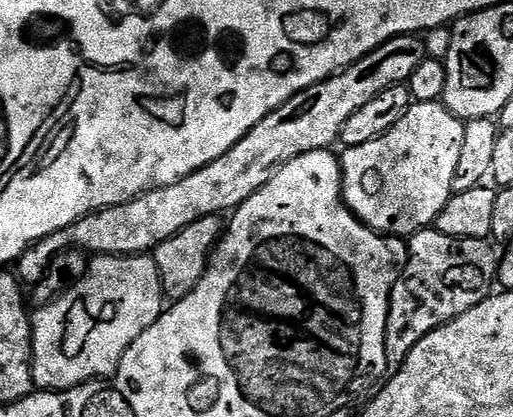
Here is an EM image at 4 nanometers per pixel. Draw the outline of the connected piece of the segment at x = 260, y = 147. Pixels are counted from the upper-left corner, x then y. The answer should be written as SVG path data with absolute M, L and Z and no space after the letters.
M397 35L384 41L384 45L372 49L372 53L360 57L360 61L356 61L352 66L338 71L332 77L328 77L324 81L296 93L288 101L284 101L284 105L280 105L272 113L268 113L268 117L264 117L264 121L260 121L243 139L236 145L232 145L232 149L228 149L228 153L216 157L216 161L196 169L191 175L172 185L154 187L151 191L145 191L143 195L128 200L127 203L112 205L103 211L94 211L91 215L85 215L83 219L77 219L72 225L36 241L18 258L16 274L19 280L26 285L39 283L44 277L52 257L56 257L62 251L77 249L94 255L145 255L153 252L154 248L159 247L164 241L168 241L168 237L176 237L176 233L180 233L180 229L188 229L188 225L192 225L192 221L200 221L200 217L233 212L241 203L248 201L248 197L252 197L252 193L260 190L273 177L274 172L288 161L292 161L304 153L333 148L333 143L339 142L344 129L344 121L348 121L348 117L352 117L352 113L356 113L356 109L368 105L368 101L372 101L372 97L376 97L376 93L384 93L384 89L405 84L412 77L412 72L420 65L420 61L424 61L427 57L425 42L418 35Z

